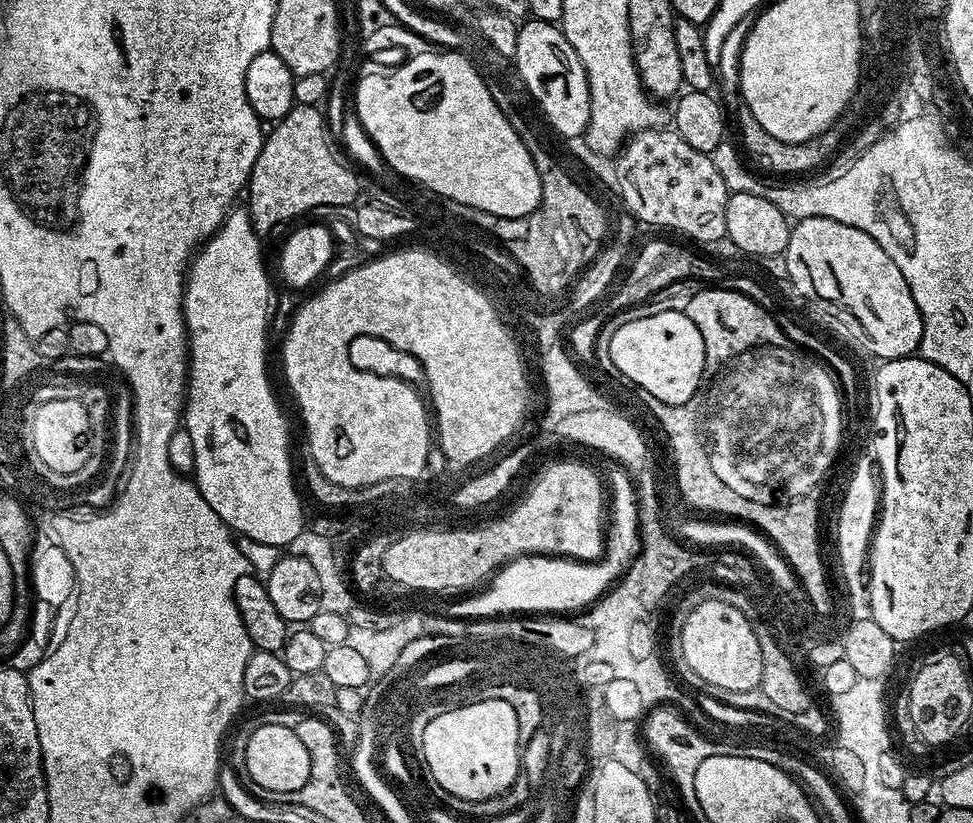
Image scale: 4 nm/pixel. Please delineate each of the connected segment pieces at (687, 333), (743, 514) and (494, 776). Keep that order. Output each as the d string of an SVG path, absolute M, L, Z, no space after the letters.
M661 310L652 316L619 326L610 341L614 366L643 390L666 404L682 404L696 396L704 370L704 343L698 326L682 310Z
M723 486L718 489L718 494L704 500L698 506L702 512L717 512L717 517L731 518L736 522L743 522L748 526L755 526L779 551L784 560L795 573L799 586L804 588L811 611L828 612L832 608L832 600L828 597L828 580L824 577L824 560L820 557L820 532L816 529L816 511L818 505L814 501L799 506L787 506L786 510L777 508L756 507L740 499L740 496L727 491Z
M479 704L464 708L464 712L440 716L440 720L428 728L428 736L424 736L424 741L428 748L426 766L433 767L438 786L447 790L449 797L455 792L460 792L460 796L488 796L496 792L503 797L507 788L515 782L516 775L521 775L522 745L518 742L518 718L514 718L514 712L508 712L504 704Z

